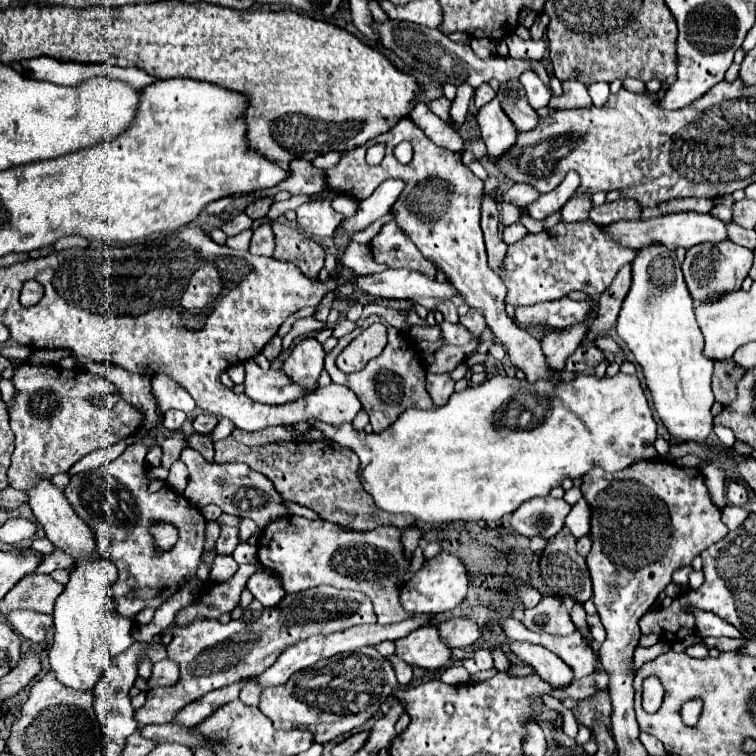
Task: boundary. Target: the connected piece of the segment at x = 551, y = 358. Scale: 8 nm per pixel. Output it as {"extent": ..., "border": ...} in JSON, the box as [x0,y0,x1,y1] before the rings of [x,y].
{"extent":[542,321,588,369],"border":[[[584,321],[584,325],[572,325],[568,329],[558,329],[558,331],[550,331],[544,339],[542,339],[542,349],[544,355],[548,359],[550,369],[564,369],[566,359],[578,349],[578,345],[582,343],[586,331],[588,331],[588,321]]]}

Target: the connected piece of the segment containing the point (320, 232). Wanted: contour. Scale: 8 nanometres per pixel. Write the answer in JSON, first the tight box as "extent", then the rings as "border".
{"extent":[296,201,344,237],"border":[[[330,201],[304,203],[296,209],[298,227],[314,237],[332,237],[338,223],[344,219],[342,213],[334,211]]]}

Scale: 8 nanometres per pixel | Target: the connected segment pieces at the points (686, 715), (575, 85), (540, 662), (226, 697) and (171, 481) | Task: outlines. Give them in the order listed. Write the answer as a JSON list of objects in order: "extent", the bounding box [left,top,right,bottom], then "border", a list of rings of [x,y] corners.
[{"extent":[682,701,702,725],"border":[[[690,701],[688,705],[682,705],[682,719],[686,725],[696,725],[698,715],[702,711],[702,701]]]},{"extent":[548,81,592,109],"border":[[[566,81],[562,83],[562,95],[553,96],[548,107],[552,109],[578,109],[578,107],[592,107],[592,97],[588,95],[588,89],[578,81]]]},{"extent":[510,641,574,687],"border":[[[512,641],[512,643],[510,643],[510,651],[512,651],[522,663],[534,667],[534,671],[536,671],[544,681],[548,681],[548,683],[554,685],[554,687],[564,687],[564,685],[568,685],[568,683],[574,679],[572,669],[570,669],[560,657],[556,657],[554,653],[550,653],[548,649],[544,649],[544,647],[540,647],[540,645]]]},{"extent":[174,683,244,727],"border":[[[234,683],[234,685],[228,685],[228,687],[222,687],[222,689],[206,693],[204,697],[196,699],[194,703],[188,703],[184,709],[180,709],[180,713],[176,713],[174,723],[192,725],[192,727],[198,725],[206,717],[210,717],[218,707],[238,699],[238,691],[242,689],[242,685],[244,683]]]},{"extent":[168,461,188,493],"border":[[[176,461],[172,467],[170,467],[170,477],[168,477],[168,485],[172,489],[176,489],[176,493],[182,493],[184,487],[188,483],[188,469],[182,461]]]}]

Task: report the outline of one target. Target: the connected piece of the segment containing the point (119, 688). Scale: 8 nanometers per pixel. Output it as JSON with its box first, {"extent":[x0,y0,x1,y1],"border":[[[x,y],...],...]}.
{"extent":[94,643,166,747],"border":[[[134,643],[126,653],[114,657],[112,661],[108,661],[108,665],[104,667],[104,673],[100,677],[100,681],[96,683],[94,687],[94,693],[96,693],[96,701],[94,701],[94,709],[96,709],[96,715],[98,715],[98,721],[102,725],[102,733],[106,737],[106,741],[112,741],[112,743],[118,743],[120,747],[124,747],[124,741],[128,735],[132,735],[138,725],[136,725],[136,717],[134,717],[134,707],[130,703],[130,687],[134,685],[134,679],[138,675],[136,671],[136,661],[140,659],[142,653],[148,653],[150,661],[160,661],[166,657],[166,649],[164,645],[156,643],[154,647],[146,647],[144,643]]]}

